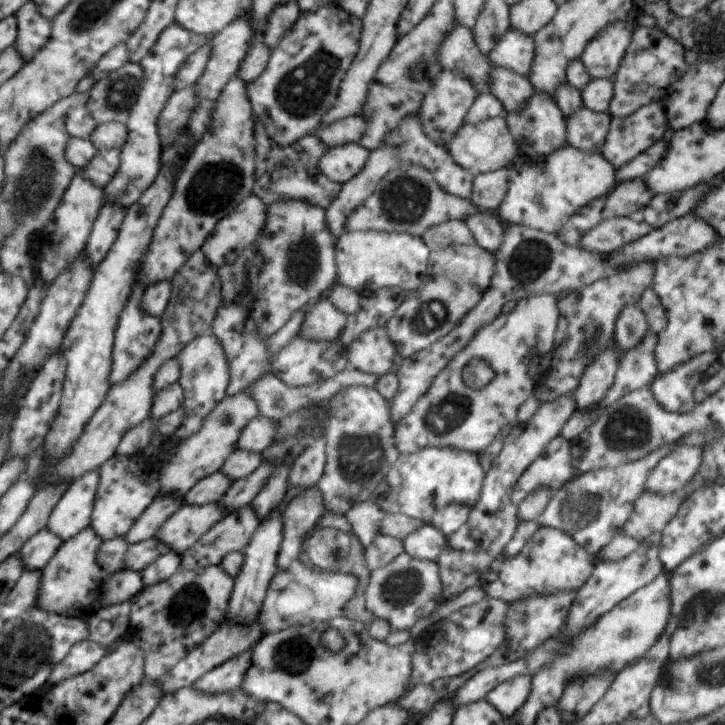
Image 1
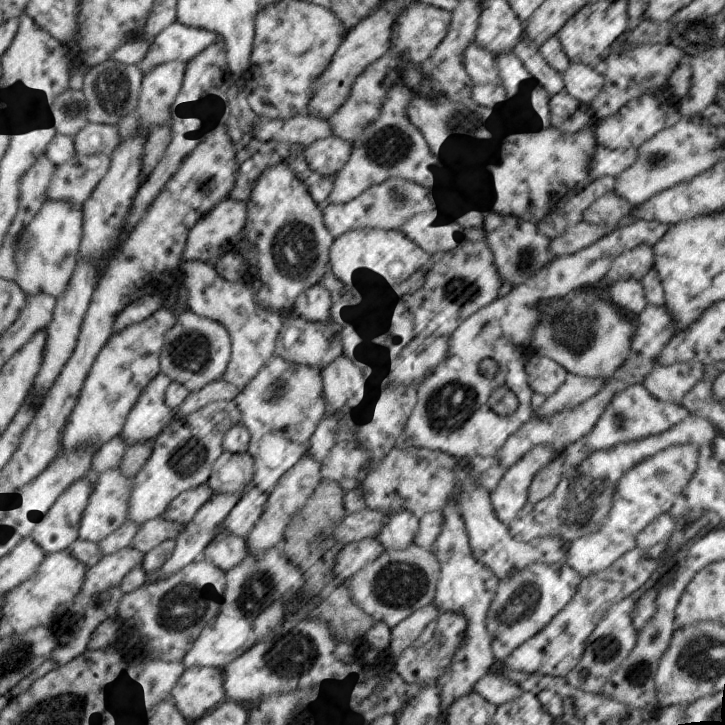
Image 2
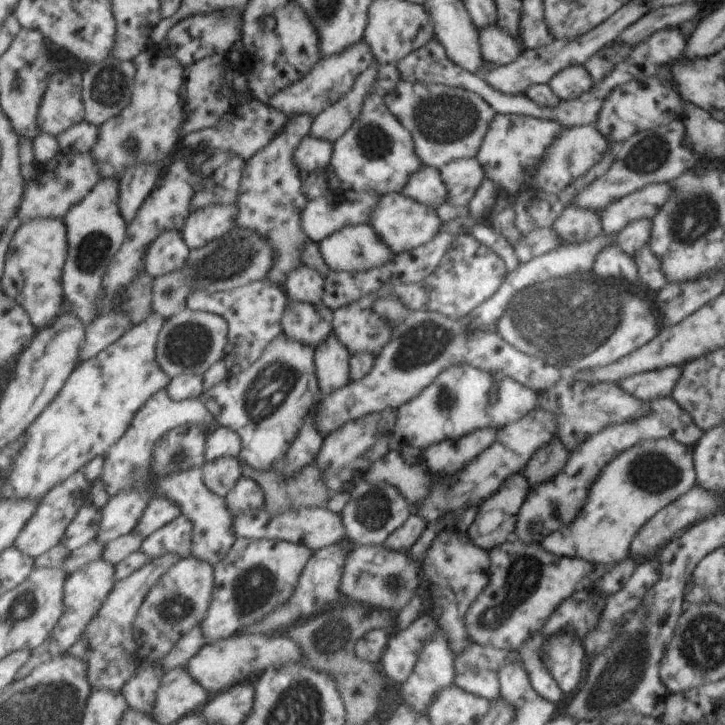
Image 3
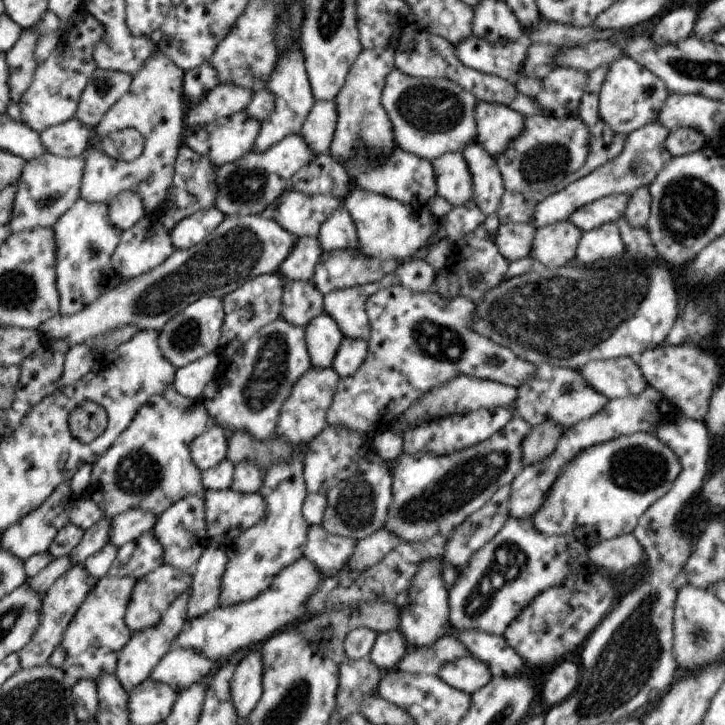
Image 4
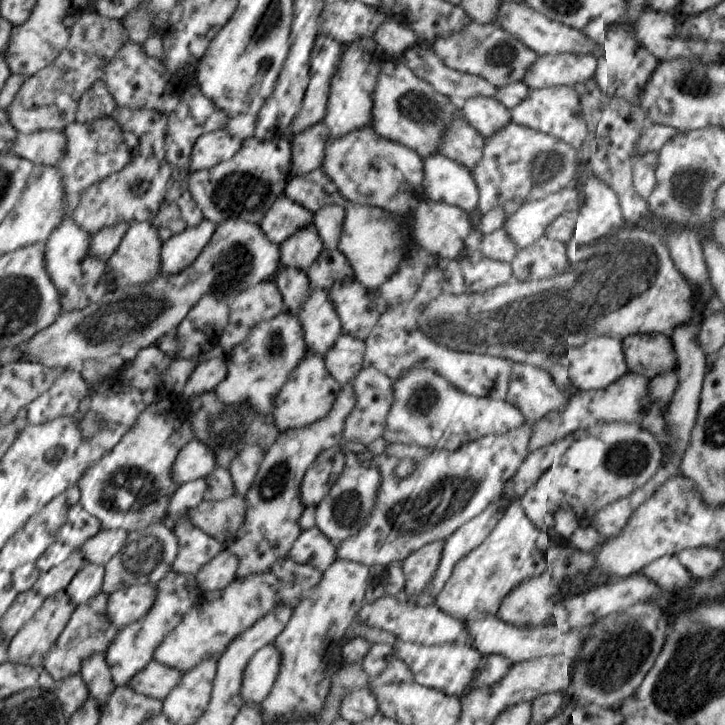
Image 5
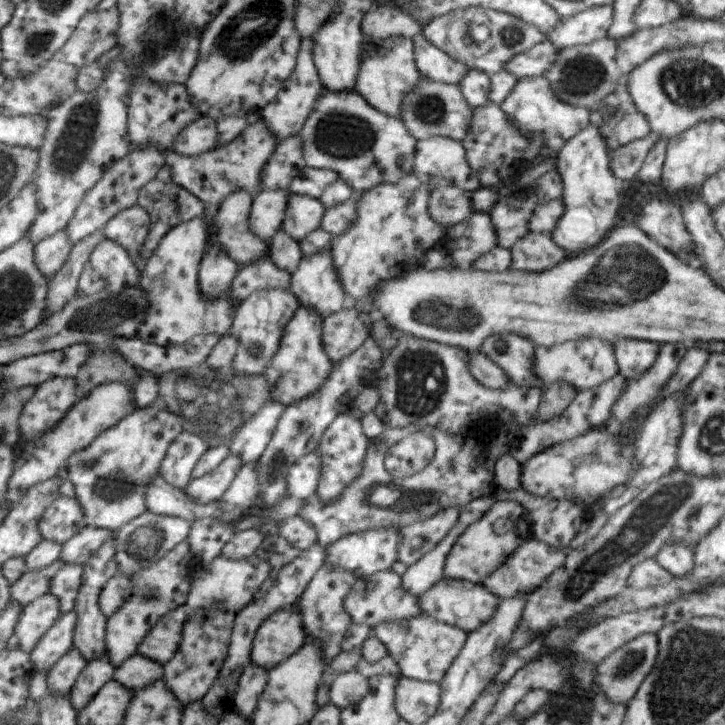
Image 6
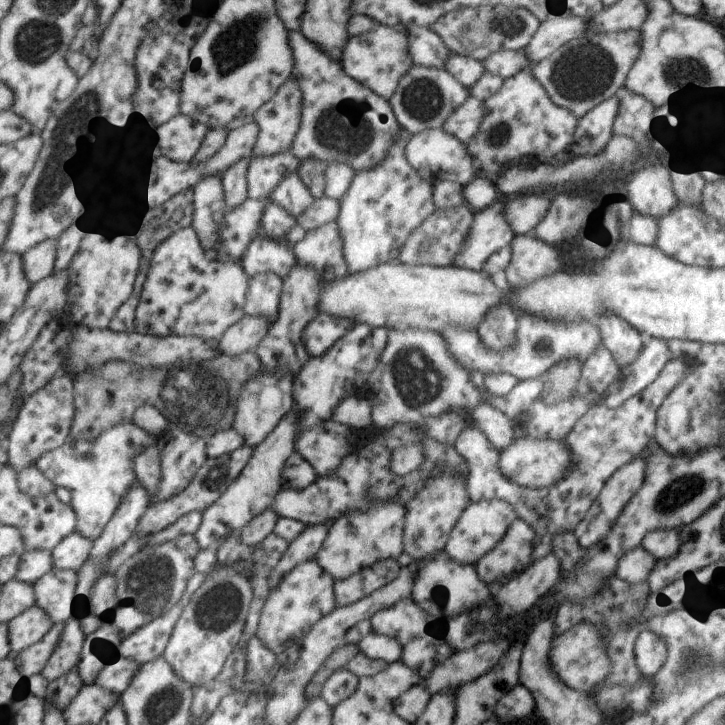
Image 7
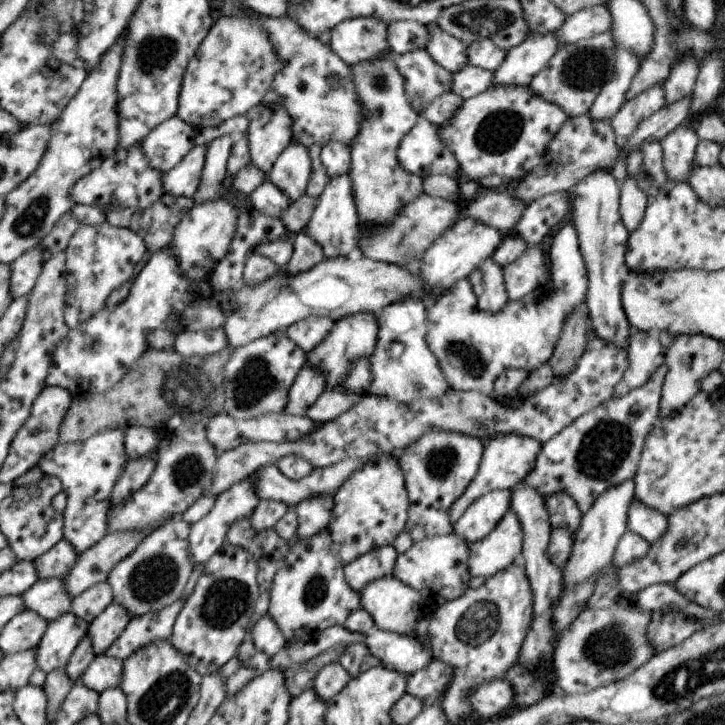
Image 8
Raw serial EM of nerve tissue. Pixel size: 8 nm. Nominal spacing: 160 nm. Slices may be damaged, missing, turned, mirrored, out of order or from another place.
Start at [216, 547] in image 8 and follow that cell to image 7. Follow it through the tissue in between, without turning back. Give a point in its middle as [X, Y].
[255, 491]

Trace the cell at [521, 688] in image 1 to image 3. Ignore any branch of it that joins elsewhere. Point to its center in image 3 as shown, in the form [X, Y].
[481, 683]

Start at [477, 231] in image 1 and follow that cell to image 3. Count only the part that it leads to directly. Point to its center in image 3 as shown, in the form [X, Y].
[427, 187]

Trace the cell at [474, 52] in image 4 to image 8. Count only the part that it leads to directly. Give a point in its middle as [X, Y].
[501, 19]

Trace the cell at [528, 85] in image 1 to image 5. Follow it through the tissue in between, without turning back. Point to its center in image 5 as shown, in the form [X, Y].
[417, 4]

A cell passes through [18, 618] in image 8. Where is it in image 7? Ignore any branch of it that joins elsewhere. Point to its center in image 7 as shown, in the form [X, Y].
[27, 629]

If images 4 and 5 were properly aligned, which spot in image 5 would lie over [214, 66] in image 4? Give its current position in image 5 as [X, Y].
[214, 76]

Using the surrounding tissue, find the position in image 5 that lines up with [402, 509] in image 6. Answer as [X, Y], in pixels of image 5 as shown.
[402, 519]

